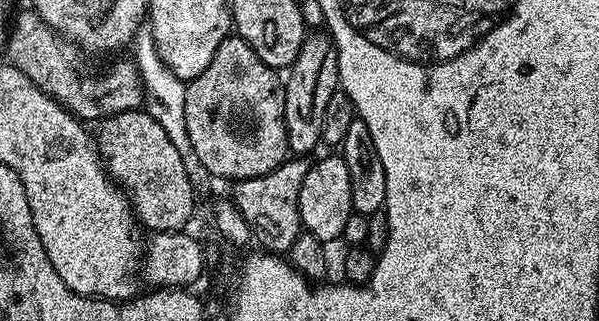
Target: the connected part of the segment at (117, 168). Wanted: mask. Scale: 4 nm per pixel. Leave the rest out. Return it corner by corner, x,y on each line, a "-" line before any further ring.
146,109
126,110
120,114
113,114
98,123
97,149
99,157
110,177
114,179
120,190
127,195
135,211
136,219
154,233
182,231
191,218
195,208
195,194
187,173
189,168
183,165
177,148
170,143
165,128
147,114

